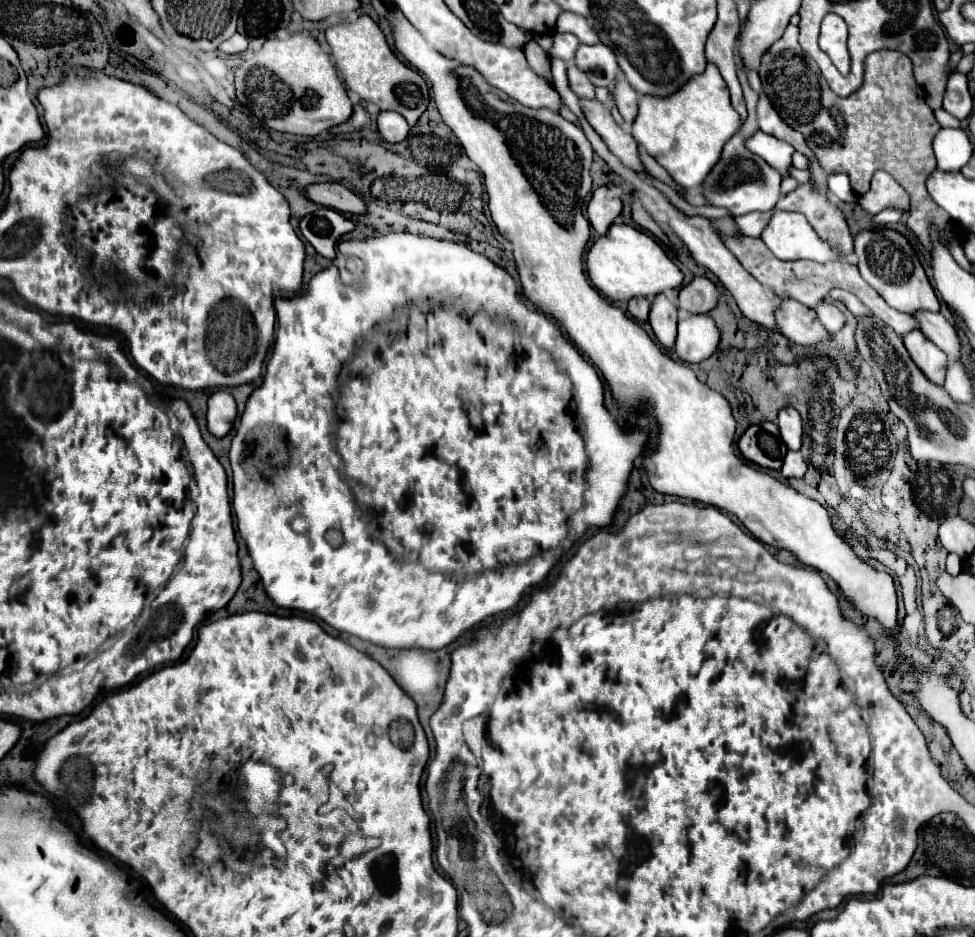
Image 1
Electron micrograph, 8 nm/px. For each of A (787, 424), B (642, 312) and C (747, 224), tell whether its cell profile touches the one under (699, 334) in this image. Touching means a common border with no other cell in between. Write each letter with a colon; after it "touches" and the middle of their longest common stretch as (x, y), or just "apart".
A: apart
B: apart
C: apart

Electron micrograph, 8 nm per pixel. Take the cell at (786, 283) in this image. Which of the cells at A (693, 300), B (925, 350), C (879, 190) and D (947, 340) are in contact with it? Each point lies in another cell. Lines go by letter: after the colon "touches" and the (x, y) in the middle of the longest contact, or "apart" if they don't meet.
A: apart
B: touches (910, 330)
C: apart
D: touches (916, 320)

